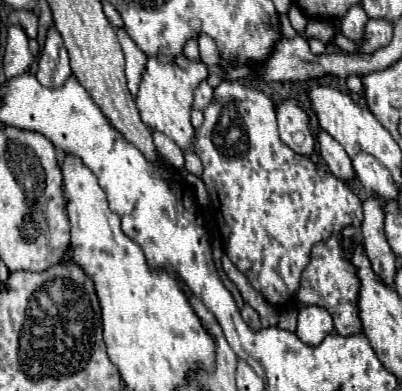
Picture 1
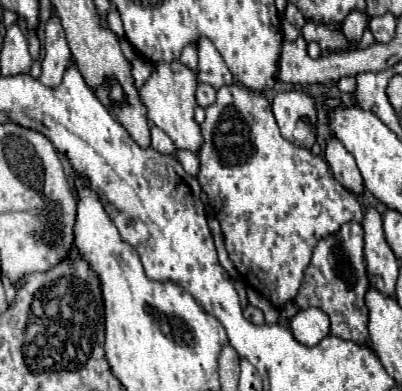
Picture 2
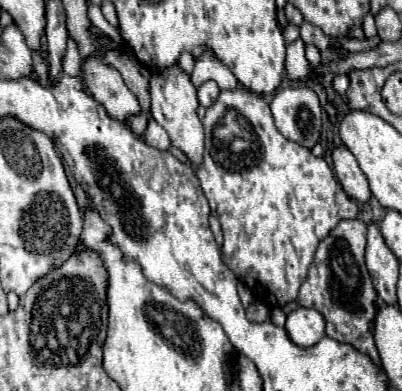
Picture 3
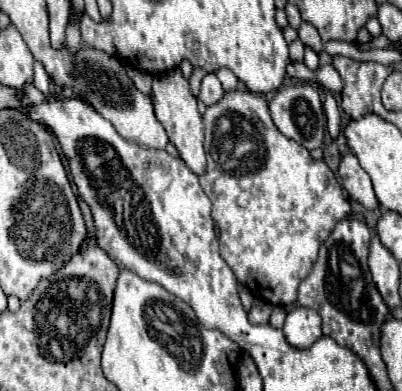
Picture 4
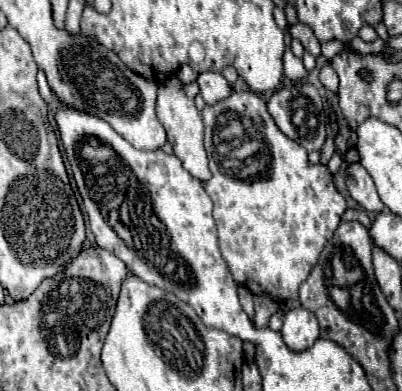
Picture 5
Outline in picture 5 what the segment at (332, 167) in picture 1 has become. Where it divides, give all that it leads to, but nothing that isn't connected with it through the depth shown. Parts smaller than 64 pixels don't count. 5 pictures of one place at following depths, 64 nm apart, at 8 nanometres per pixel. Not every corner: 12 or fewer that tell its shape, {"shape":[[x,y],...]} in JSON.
{"shape":[[346,164],[350,196],[368,212],[382,212],[370,174]]}

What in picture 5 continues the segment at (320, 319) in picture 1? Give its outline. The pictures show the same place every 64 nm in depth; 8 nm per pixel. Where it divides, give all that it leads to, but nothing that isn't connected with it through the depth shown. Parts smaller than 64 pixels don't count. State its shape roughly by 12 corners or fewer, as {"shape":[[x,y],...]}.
{"shape":[[306,308],[286,312],[280,332],[296,352],[320,336]]}

